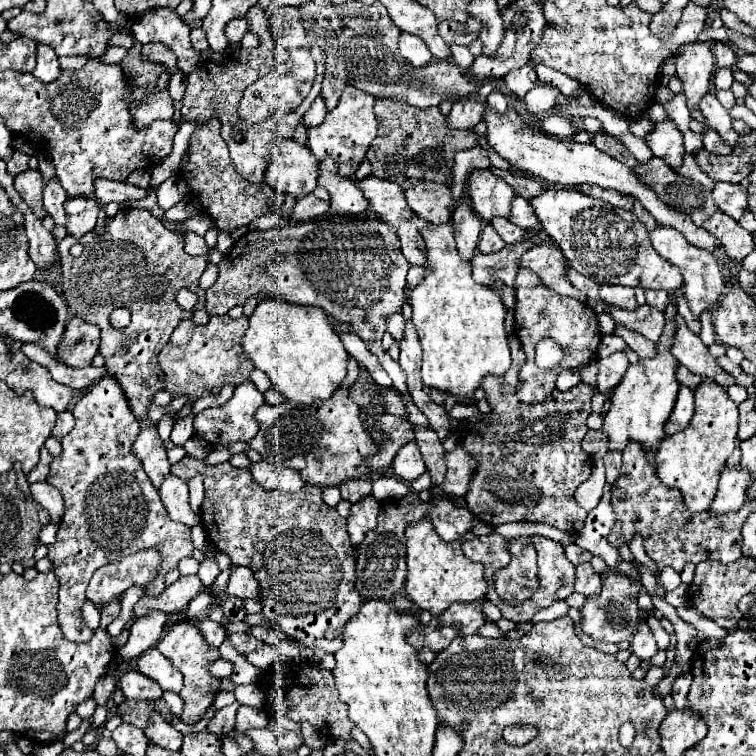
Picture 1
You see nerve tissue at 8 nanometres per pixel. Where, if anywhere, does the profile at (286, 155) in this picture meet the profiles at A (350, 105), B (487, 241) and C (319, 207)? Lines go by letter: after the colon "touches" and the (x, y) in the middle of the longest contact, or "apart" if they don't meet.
A: touches (312, 153)
B: apart
C: touches (304, 194)

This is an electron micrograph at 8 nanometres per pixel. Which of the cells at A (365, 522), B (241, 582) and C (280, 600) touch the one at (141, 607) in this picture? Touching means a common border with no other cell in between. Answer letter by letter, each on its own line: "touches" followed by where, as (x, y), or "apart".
A: apart
B: apart
C: apart

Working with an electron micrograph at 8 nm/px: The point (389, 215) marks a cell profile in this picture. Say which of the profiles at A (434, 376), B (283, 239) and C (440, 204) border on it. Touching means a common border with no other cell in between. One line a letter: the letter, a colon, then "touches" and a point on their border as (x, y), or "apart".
A: touches (423, 242)
B: touches (396, 237)
C: touches (412, 209)

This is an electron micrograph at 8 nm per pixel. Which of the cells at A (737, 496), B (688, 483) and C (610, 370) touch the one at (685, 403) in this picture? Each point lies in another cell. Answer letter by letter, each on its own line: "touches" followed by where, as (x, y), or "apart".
A: apart
B: touches (689, 421)
C: apart

